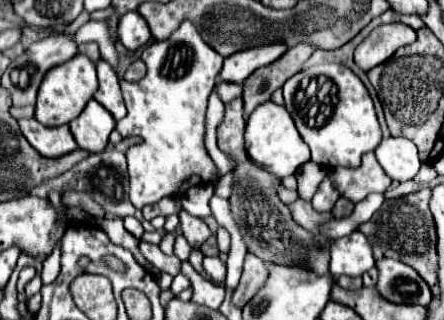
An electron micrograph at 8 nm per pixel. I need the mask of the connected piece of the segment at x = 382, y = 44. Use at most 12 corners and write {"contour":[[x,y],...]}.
{"contour":[[384,24],[356,48],[362,70],[386,62],[416,32],[402,24]]}

